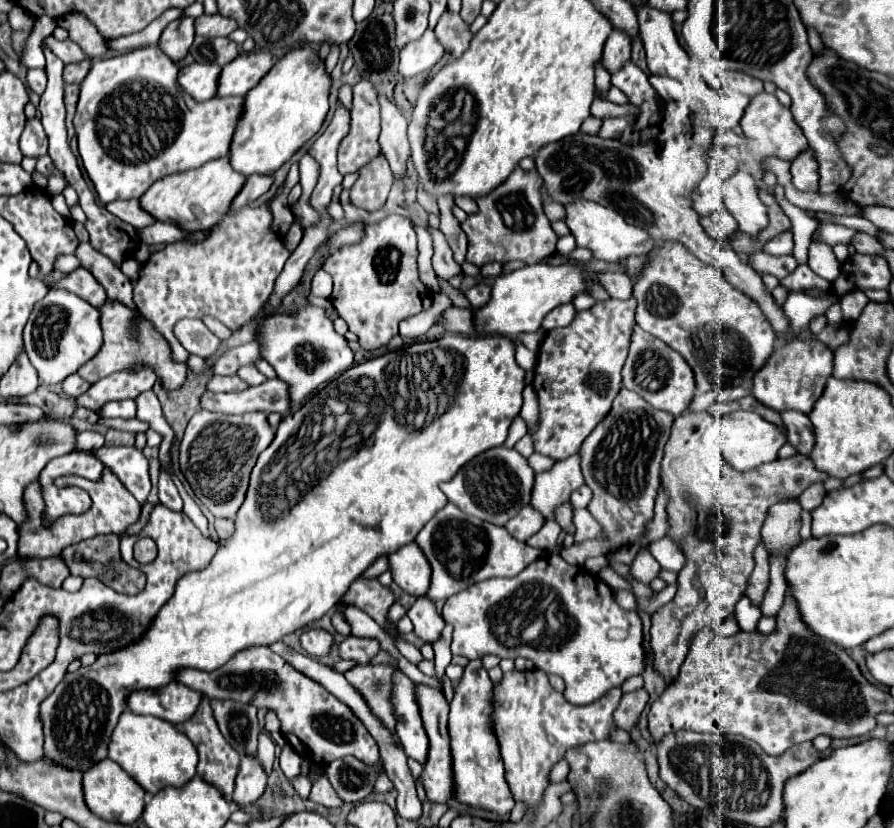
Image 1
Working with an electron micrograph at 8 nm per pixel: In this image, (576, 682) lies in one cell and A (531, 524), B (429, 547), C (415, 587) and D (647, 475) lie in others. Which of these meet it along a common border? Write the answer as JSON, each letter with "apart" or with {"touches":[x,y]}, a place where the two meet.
{"A":"apart","B":{"touches":[495,577]},"C":"apart","D":{"touches":[568,561]}}

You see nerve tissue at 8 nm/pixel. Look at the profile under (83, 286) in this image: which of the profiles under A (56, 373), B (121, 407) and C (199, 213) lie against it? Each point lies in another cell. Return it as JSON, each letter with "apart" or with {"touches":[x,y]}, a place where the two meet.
{"A":{"touches":[75,295]},"B":"apart","C":"apart"}

